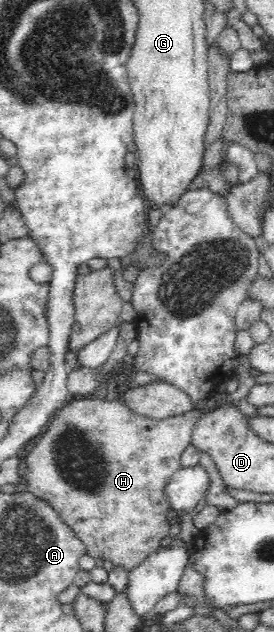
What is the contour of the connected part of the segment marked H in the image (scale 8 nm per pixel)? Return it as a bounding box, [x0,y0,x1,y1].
[22,398,209,572]

